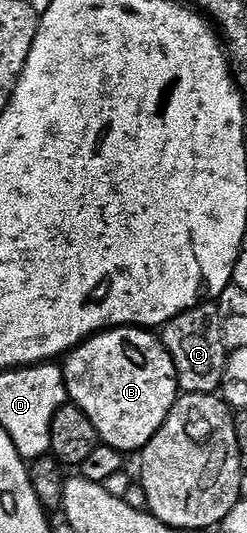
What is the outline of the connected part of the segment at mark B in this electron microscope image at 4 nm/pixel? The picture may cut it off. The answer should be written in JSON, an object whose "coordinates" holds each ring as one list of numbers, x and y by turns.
{"coordinates":[[113,327,76,346,63,358,68,401,86,411,101,442,122,455,135,454,162,427,180,393,174,363,163,340,144,327]]}

